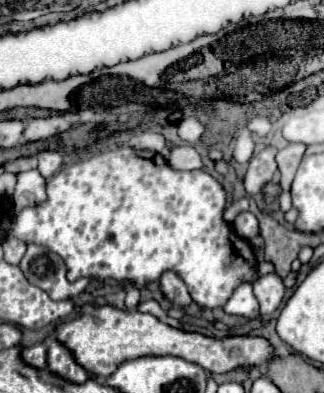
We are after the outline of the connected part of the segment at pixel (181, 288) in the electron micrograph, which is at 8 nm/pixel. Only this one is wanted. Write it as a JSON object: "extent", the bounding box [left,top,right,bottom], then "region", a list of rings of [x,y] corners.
{"extent":[159,271,191,307],"region":[[[167,271],[161,275],[159,279],[161,283],[161,293],[167,301],[171,301],[177,307],[189,307],[191,305],[191,297],[187,293],[187,285],[179,279],[179,275]]]}

